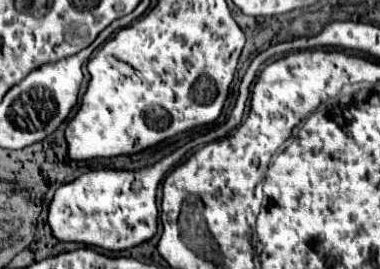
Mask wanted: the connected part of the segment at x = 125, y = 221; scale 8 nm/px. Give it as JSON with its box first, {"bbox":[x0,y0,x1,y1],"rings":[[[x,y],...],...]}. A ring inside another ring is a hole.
{"bbox":[48,145,188,251],"rings":[[[186,145],[142,169],[92,169],[58,187],[48,211],[52,233],[60,241],[78,241],[110,251],[130,249],[148,241],[156,233],[158,183],[172,169],[172,163],[178,163],[188,149]]]}

